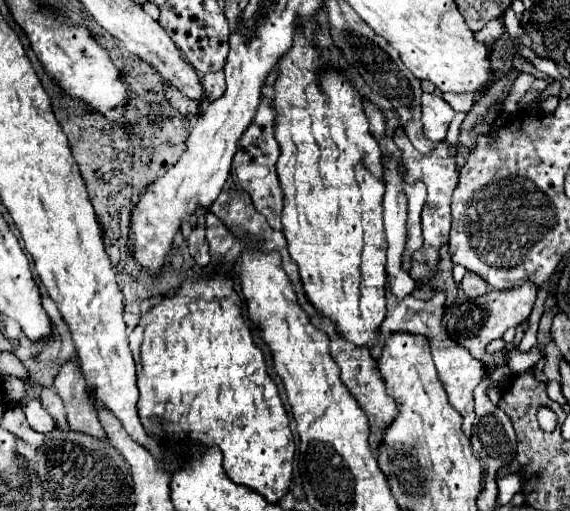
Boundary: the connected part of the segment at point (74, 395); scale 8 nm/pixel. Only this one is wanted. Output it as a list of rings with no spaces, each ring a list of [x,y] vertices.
[[[74,360],[66,362],[60,368],[54,386],[56,386],[58,396],[64,402],[68,424],[72,426],[72,430],[86,432],[86,434],[96,436],[96,438],[104,438],[102,424],[96,416],[94,398],[86,386],[82,372],[76,368]]]

